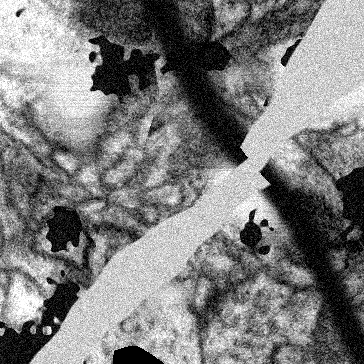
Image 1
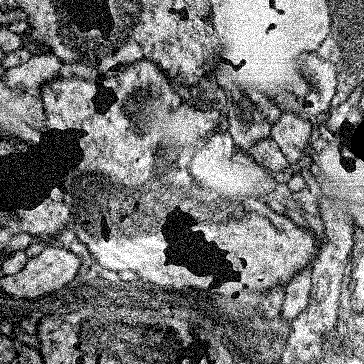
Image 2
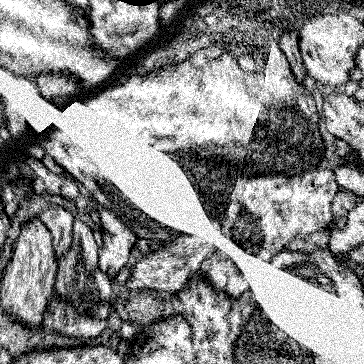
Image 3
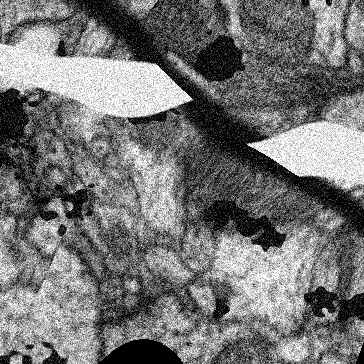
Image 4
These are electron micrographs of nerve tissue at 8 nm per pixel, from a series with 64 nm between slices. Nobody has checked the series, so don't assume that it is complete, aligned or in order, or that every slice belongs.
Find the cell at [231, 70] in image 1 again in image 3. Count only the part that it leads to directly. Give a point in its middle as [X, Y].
[291, 49]

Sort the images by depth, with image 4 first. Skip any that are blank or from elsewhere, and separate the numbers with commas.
4, 2, 3, 1

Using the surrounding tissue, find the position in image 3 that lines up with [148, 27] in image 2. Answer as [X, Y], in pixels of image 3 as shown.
[226, 336]

